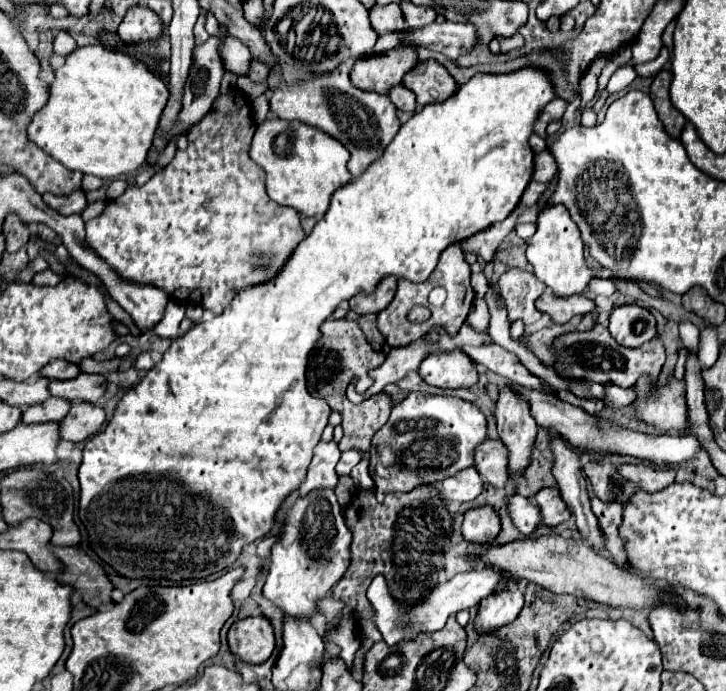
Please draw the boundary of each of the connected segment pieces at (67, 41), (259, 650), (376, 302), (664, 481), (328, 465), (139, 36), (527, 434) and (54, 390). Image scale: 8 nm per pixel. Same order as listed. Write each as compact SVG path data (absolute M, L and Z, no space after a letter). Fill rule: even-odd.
M59 31L59 33L55 35L55 41L53 41L53 53L55 53L55 55L67 57L75 47L77 47L77 45L75 45L75 41L73 41L73 37L71 37L69 33Z
M247 617L231 625L229 629L229 651L241 661L259 665L269 659L275 649L275 637L271 623L259 617Z
M385 277L379 281L379 285L373 293L353 295L349 299L349 307L351 307L351 311L355 311L359 315L379 313L391 303L391 299L395 297L395 291L397 291L397 277Z
M625 463L619 467L619 473L625 477L625 479L631 479L633 483L637 483L643 491L647 493L655 493L655 491L661 491L663 487L675 483L675 469L667 467L667 469L659 469L659 467L653 467L653 465L631 465L631 463Z
M319 441L313 451L313 459L307 467L307 477L299 485L299 495L307 495L307 491L319 489L319 487L331 487L335 489L337 485L337 473L335 465L339 461L341 451L337 449L335 441Z
M133 5L123 17L117 33L125 43L143 43L161 37L163 21L149 7Z
M505 387L499 393L499 401L495 407L495 419L497 419L497 431L499 439L509 451L509 473L523 473L531 463L531 451L533 441L537 435L537 423L531 419L531 413L527 411L527 403L515 397L515 393Z
M77 375L75 379L67 381L49 381L49 395L61 397L67 401L87 401L87 403L101 403L105 391L105 379L101 375Z

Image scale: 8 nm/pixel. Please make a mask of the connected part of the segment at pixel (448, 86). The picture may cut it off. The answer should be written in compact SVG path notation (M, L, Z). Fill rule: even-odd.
M435 59L417 63L417 67L405 75L403 85L415 93L417 105L421 107L429 103L441 103L457 91L453 77Z

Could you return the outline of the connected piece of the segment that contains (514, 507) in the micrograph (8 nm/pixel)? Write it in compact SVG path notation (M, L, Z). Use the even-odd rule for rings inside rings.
M509 495L509 515L523 535L531 535L541 523L539 505L521 495Z

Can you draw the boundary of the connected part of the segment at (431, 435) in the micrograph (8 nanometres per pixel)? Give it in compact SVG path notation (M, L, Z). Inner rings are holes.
M409 393L401 403L395 403L389 415L389 421L373 435L369 449L369 475L377 487L377 501L383 501L387 493L399 491L409 493L419 485L435 485L447 477L453 477L465 467L471 467L475 447L487 437L485 415L469 401L447 395L429 395L429 393Z

